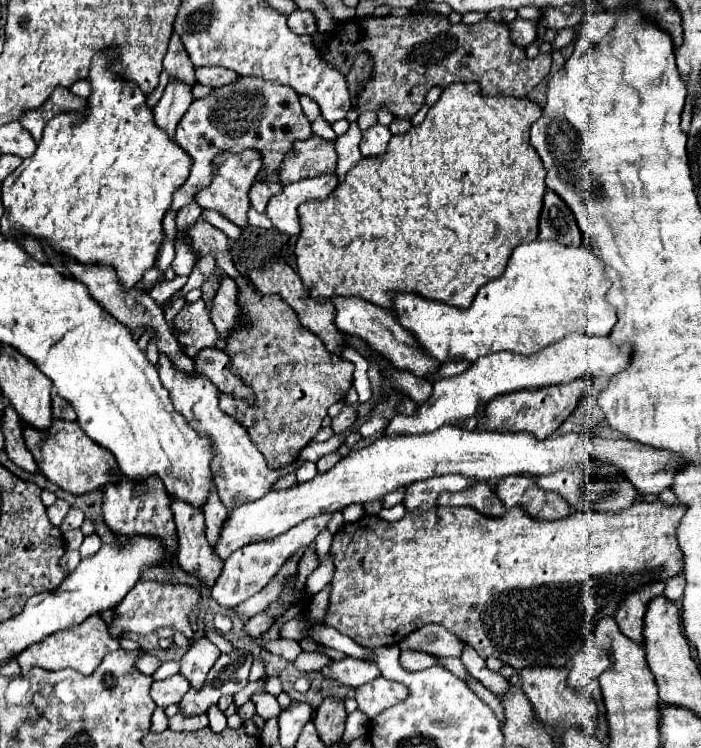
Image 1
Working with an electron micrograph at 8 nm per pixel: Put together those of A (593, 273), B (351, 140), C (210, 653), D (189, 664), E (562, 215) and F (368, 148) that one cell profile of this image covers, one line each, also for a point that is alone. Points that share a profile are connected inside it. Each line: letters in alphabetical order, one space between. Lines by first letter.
A
B
C D
E
F

